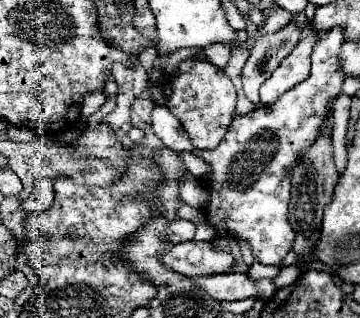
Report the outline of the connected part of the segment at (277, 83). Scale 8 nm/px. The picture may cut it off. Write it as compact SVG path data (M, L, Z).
M316 35L300 39L292 53L280 63L280 67L270 75L270 79L260 87L262 105L272 105L280 95L290 91L294 85L304 81L310 71L310 55L316 43Z

